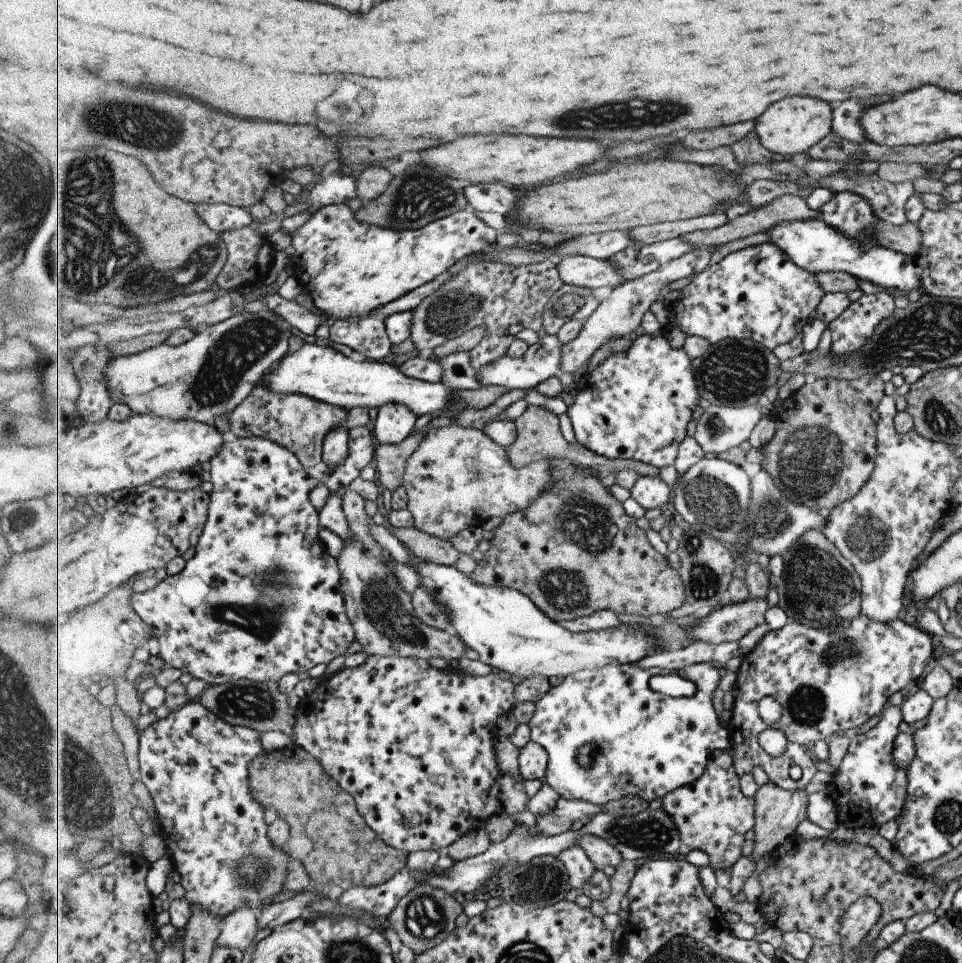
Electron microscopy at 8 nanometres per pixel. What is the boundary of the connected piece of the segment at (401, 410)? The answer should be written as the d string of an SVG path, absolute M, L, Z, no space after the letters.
M384 404L378 411L373 430L378 444L401 444L415 430L418 418L406 404Z

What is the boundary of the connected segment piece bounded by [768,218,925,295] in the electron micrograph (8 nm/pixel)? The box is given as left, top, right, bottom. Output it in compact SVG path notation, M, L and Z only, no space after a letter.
M821 219L806 221L780 222L768 230L769 242L782 248L795 264L809 272L835 272L841 271L854 276L856 279L867 280L873 284L881 285L885 291L893 294L907 295L910 290L919 289L920 294L925 293L920 286L920 268L913 258L904 254L893 252L891 249L875 245L861 247L854 240L844 237L831 225L825 224Z

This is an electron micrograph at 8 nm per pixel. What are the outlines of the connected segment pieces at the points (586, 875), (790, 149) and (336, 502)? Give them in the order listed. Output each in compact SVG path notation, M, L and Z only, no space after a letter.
M579 844L565 849L558 857L568 868L572 888L581 892L581 888L583 888L593 874L595 874L598 866Z
M793 96L785 98L779 104L773 104L761 118L755 128L761 142L774 153L782 156L806 153L821 138L825 138L831 130L831 108L827 102L811 98L811 96Z
M347 488L332 492L319 511L321 528L337 534L345 542L350 537L350 526L344 511L344 496Z

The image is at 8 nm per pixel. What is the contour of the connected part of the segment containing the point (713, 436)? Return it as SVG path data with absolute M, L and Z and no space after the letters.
M768 401L761 402L760 408L709 406L697 420L694 437L709 454L717 454L739 447L751 438L753 430L765 415L771 415L775 405Z

